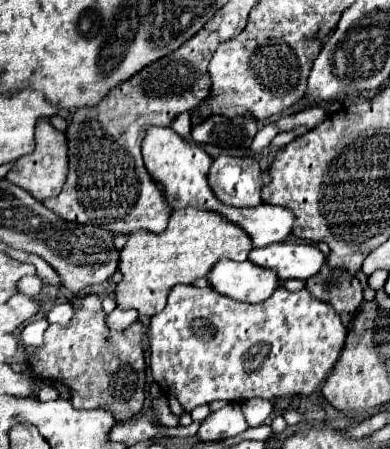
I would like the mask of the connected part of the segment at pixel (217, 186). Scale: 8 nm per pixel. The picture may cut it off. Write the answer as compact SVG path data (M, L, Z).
M218 156L210 168L208 182L216 198L228 206L258 206L262 204L260 176L262 170L254 158Z

